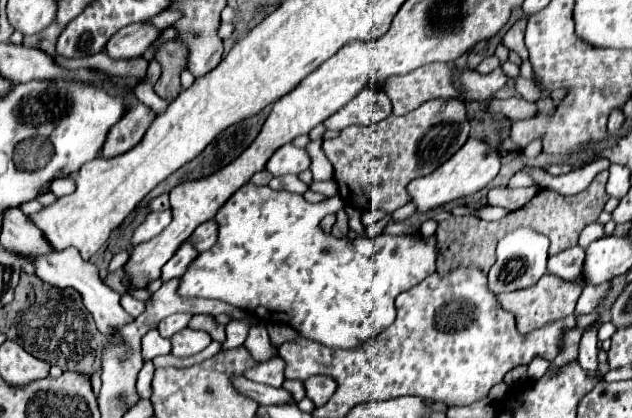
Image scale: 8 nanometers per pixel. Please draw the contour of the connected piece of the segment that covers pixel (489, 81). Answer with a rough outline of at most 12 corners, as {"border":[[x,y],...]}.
{"border":[[502,67],[488,75],[456,71],[462,101],[484,101],[502,89]]}

